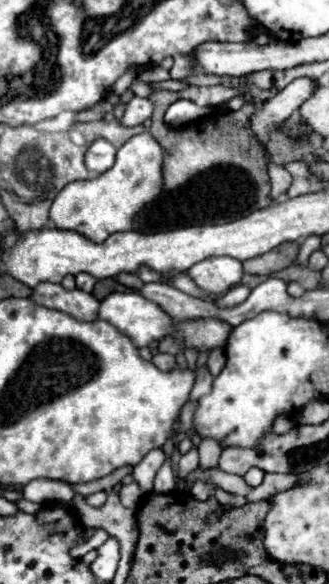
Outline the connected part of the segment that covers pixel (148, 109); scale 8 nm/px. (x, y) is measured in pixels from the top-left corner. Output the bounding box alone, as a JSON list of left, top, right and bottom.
[121,96,153,126]

